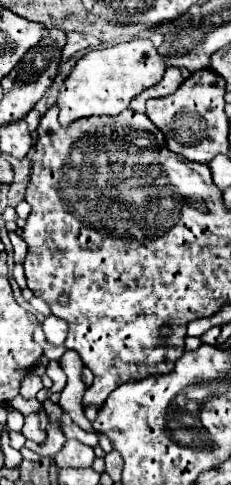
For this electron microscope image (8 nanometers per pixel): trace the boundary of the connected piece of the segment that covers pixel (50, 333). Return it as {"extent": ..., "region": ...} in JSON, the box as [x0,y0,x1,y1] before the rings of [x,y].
{"extent":[43,315,67,345],"region":[[[49,315],[43,321],[43,331],[45,331],[45,339],[51,345],[63,345],[67,337],[67,323],[55,315]]]}

